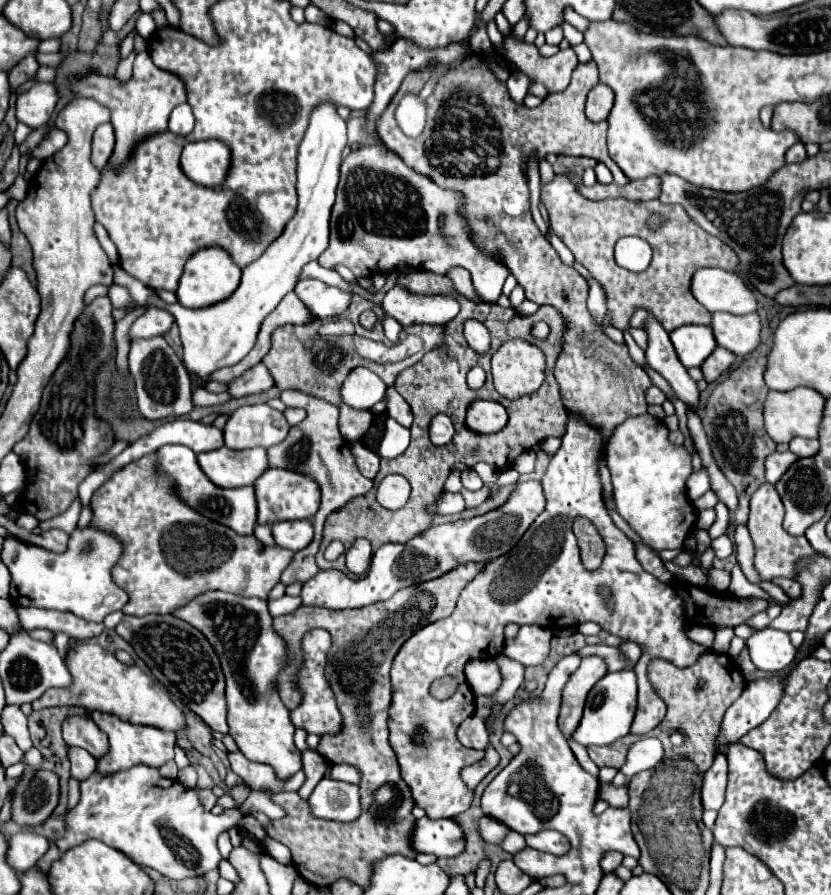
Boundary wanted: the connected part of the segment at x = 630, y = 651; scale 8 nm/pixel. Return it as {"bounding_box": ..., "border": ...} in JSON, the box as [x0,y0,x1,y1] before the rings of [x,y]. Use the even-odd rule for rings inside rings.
{"bounding_box":[619,642,641,662],"border":[[[623,642],[619,648],[625,652],[625,656],[627,656],[631,662],[637,662],[637,660],[641,658],[641,646],[639,646],[637,642]]]}

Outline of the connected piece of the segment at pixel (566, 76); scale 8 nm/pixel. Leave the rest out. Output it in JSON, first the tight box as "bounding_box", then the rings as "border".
{"bounding_box":[503,28,579,92],"border":[[[513,28],[503,36],[503,58],[519,66],[525,74],[547,86],[547,92],[561,92],[571,80],[571,72],[577,68],[579,60],[571,48],[559,50],[553,58],[541,58],[535,44],[515,38]]]}

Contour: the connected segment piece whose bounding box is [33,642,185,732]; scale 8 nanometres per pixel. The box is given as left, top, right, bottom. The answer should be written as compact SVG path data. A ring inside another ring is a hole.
M75 642L69 646L65 664L71 672L71 688L53 688L47 690L41 698L33 702L33 710L49 706L83 706L85 710L101 710L115 714L125 722L155 726L161 730L181 732L185 728L185 716L179 706L173 702L171 692L152 674L143 672L139 666L123 664L115 658L113 652L101 648L93 642Z

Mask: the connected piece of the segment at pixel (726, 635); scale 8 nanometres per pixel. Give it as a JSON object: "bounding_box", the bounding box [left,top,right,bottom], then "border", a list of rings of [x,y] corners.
{"bounding_box":[713,628,733,654],"border":[[[717,628],[715,630],[715,640],[713,640],[713,652],[727,654],[731,638],[733,638],[733,628]]]}

